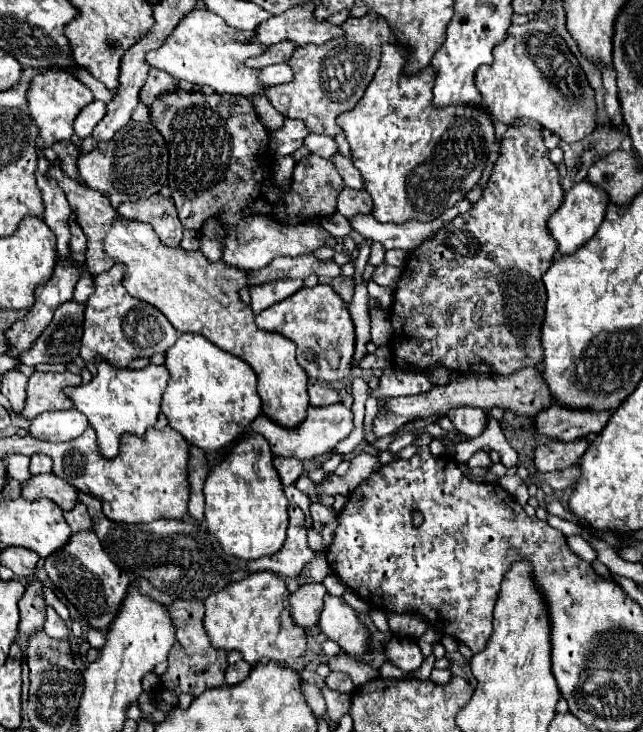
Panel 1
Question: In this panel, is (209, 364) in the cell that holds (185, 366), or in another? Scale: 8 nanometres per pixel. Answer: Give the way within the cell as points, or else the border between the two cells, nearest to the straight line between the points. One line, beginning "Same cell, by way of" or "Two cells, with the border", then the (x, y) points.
Same cell, by way of (208, 355)

